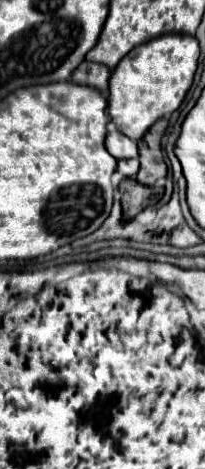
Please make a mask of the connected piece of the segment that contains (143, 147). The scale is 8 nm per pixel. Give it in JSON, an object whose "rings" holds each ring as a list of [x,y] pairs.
{"rings":[[[159,119],[151,129],[139,139],[139,159],[141,169],[137,173],[137,181],[143,185],[153,185],[157,179],[167,175],[167,165],[161,153],[161,137],[165,133],[167,119]]]}

